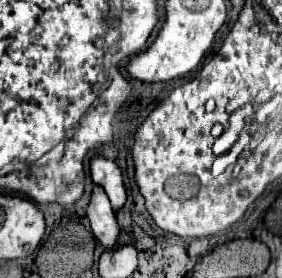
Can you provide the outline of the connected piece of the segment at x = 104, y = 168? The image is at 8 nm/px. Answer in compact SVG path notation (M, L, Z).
M96 156L90 162L90 174L94 184L102 186L104 192L108 194L112 208L120 210L126 202L126 188L124 188L124 178L122 178L122 170L108 158Z

